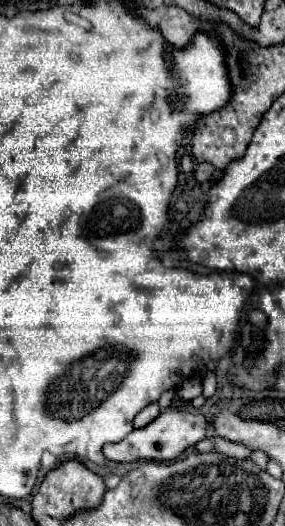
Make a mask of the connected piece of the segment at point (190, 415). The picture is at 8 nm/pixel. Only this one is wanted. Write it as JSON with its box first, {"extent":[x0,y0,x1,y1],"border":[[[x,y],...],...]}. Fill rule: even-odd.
{"extent":[103,410,207,462],"border":[[[167,410],[159,414],[151,424],[145,428],[129,432],[121,442],[107,444],[103,448],[105,456],[115,462],[135,462],[135,460],[153,460],[153,462],[165,462],[179,458],[187,448],[195,446],[199,440],[207,434],[207,420],[201,412],[181,412],[181,410]]]}

